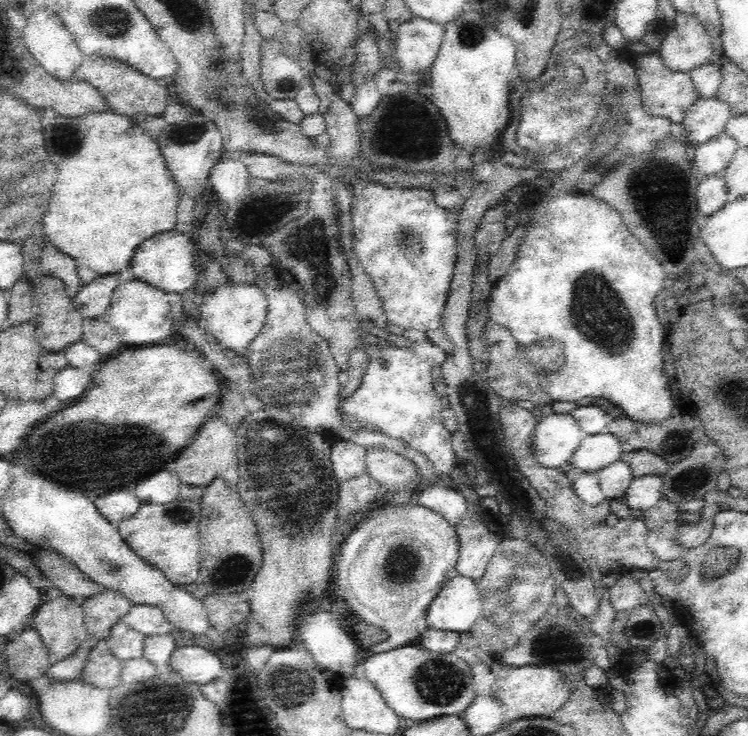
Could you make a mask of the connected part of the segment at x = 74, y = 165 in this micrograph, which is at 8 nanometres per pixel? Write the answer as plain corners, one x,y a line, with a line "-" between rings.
108,110
107,112
92,112
92,114
80,117
68,118
57,116
53,124
44,125
44,136
46,136
45,147
47,148
47,153
50,155
52,162
57,168
57,179
53,185
48,211
43,219
42,234
50,238
50,243
52,243
55,248
58,248
59,252
64,252
64,254
74,260
80,284
90,284
95,278
104,275
118,275
124,268
130,267
130,260
132,260
136,248
139,248
144,240
152,238
154,234
157,235
161,232
168,232
177,224
176,208
178,208
178,204
180,200
182,200
182,195
180,195
178,187
172,182
172,177
166,168
162,154
160,154
158,144
156,144
152,138
148,138
148,136
144,134
144,130
130,117
116,114
112,110

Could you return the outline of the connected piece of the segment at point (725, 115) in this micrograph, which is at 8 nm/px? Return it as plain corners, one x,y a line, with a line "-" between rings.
716,97
695,100
681,122
687,134
684,141
694,147
708,142
724,132
731,116
729,106

